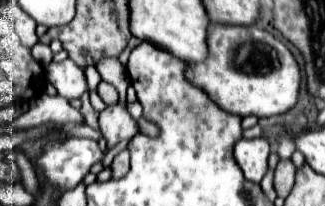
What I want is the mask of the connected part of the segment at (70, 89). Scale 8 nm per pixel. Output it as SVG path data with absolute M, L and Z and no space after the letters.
M71 58L63 62L47 64L45 74L47 74L47 80L57 88L57 94L67 100L81 98L81 94L87 90L85 72Z

